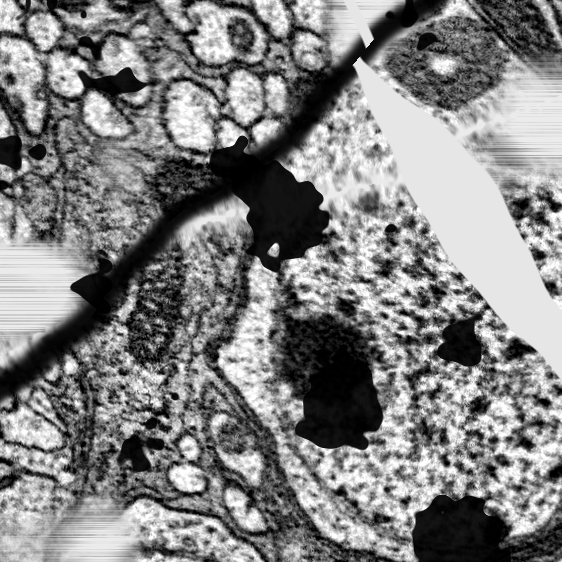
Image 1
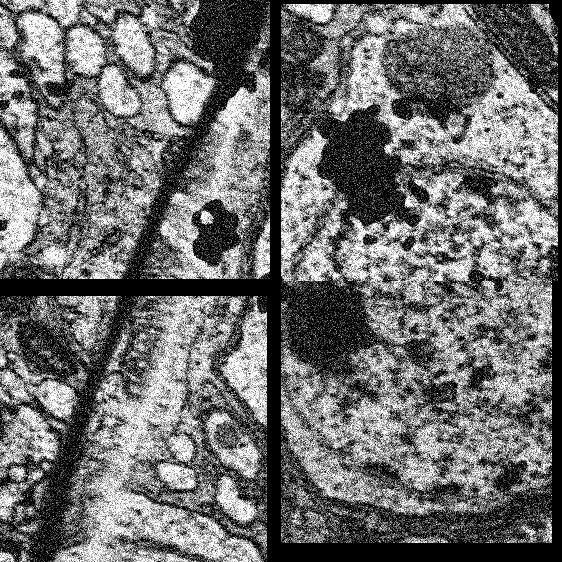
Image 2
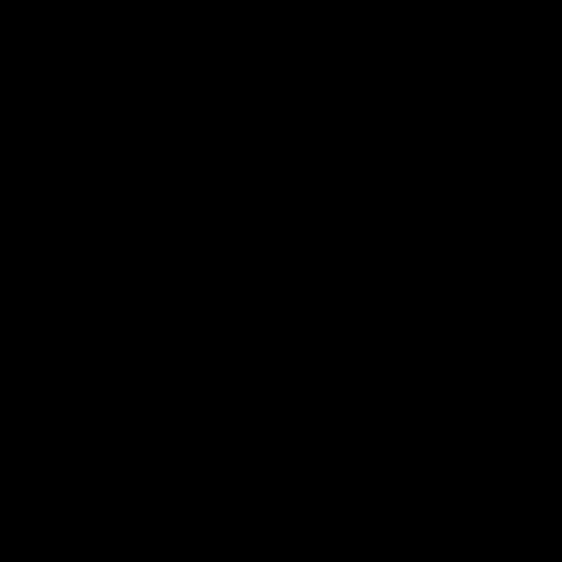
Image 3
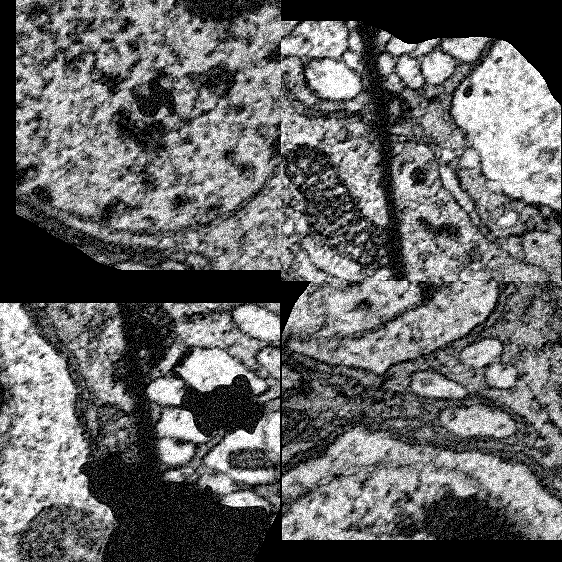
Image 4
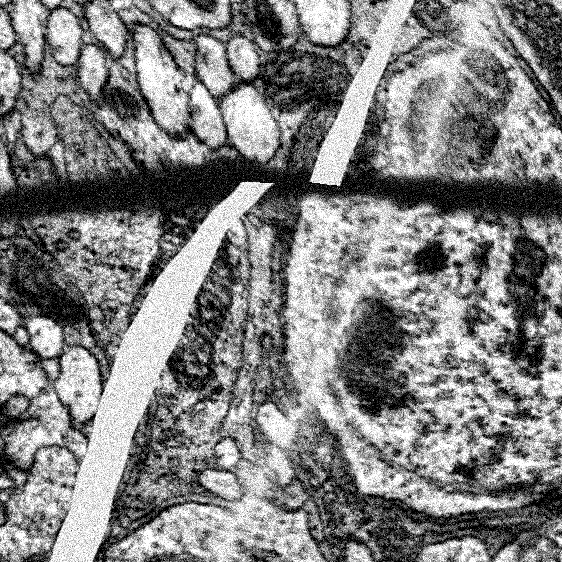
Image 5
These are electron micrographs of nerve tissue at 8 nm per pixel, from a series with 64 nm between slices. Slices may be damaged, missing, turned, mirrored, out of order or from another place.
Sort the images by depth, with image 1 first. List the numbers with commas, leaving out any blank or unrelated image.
1, 2, 4, 5

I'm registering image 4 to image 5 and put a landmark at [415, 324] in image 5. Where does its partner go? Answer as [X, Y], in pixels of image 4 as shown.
[191, 31]

